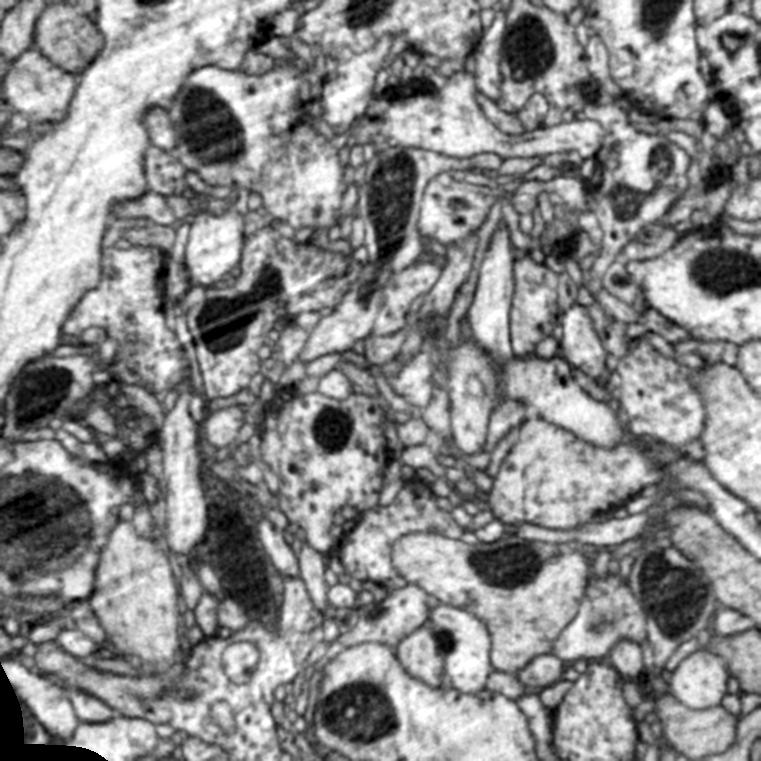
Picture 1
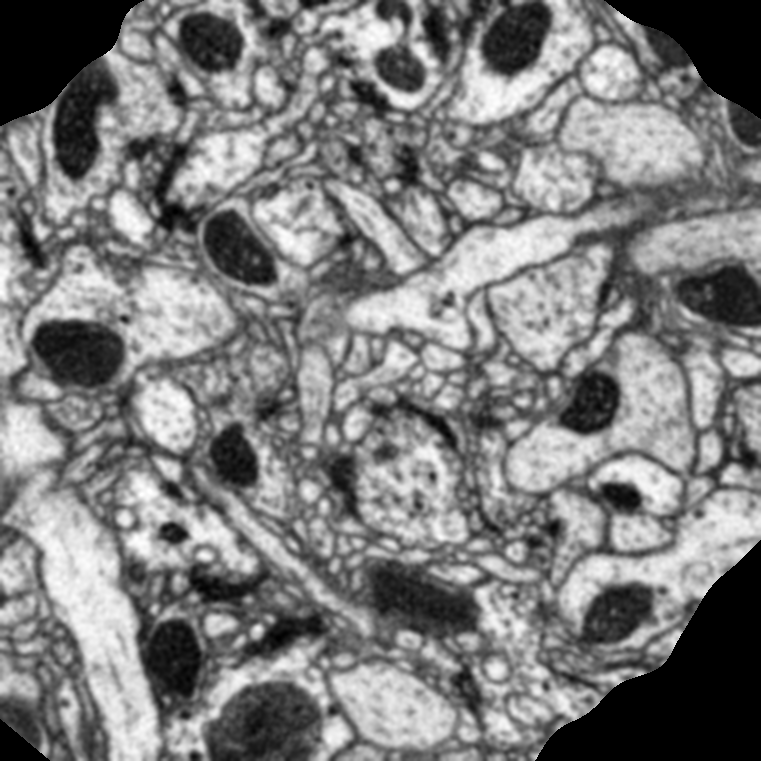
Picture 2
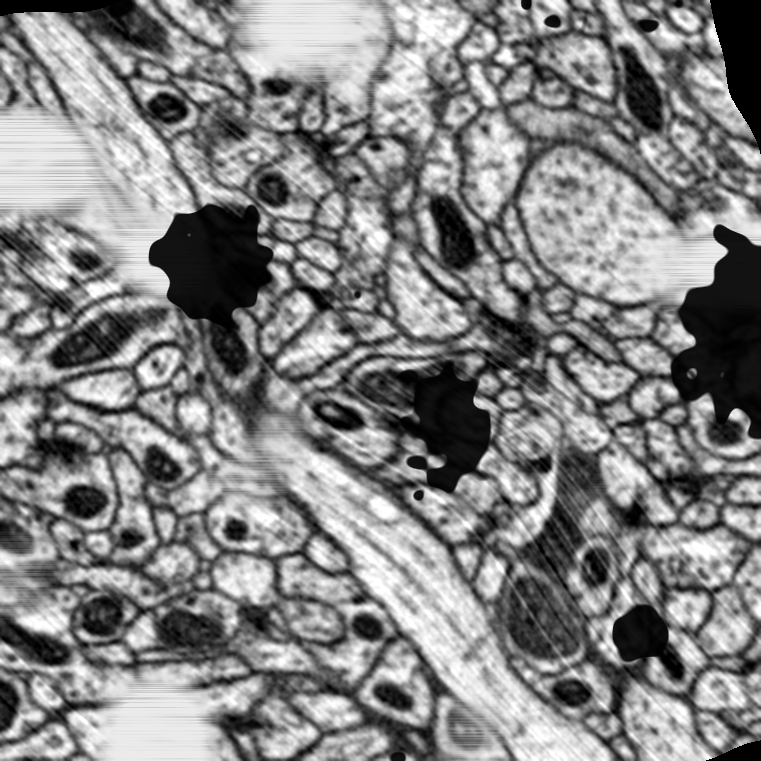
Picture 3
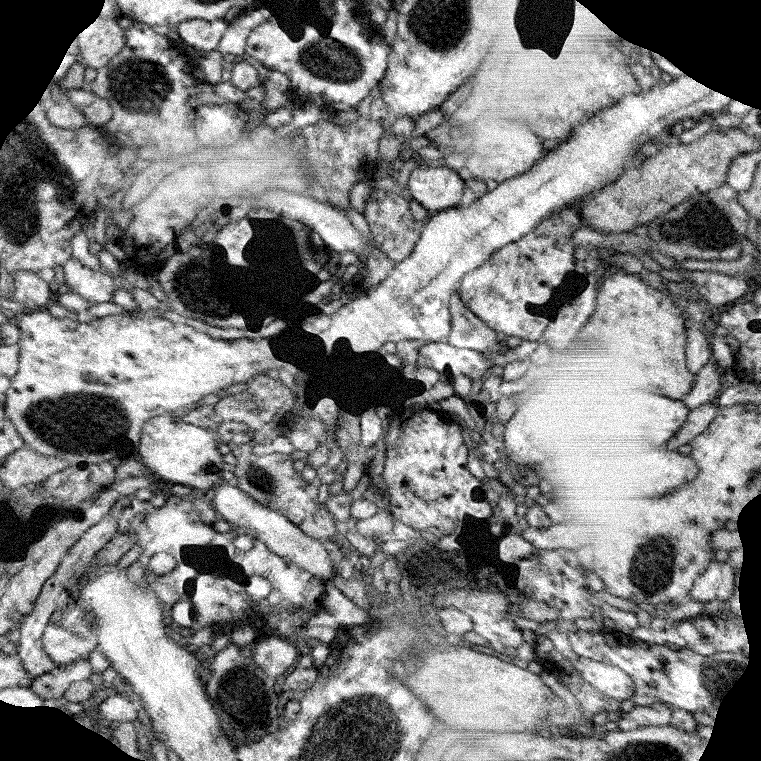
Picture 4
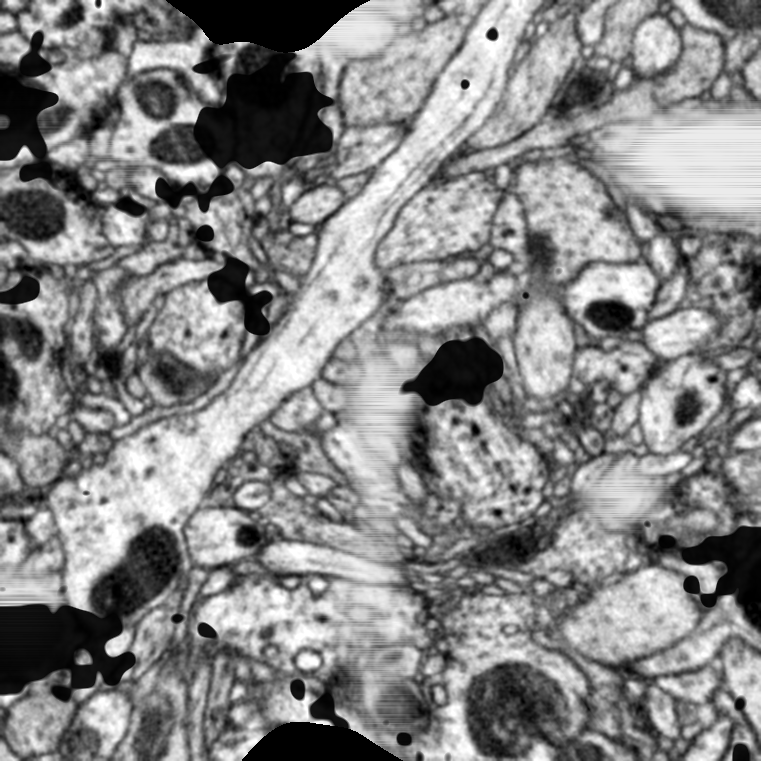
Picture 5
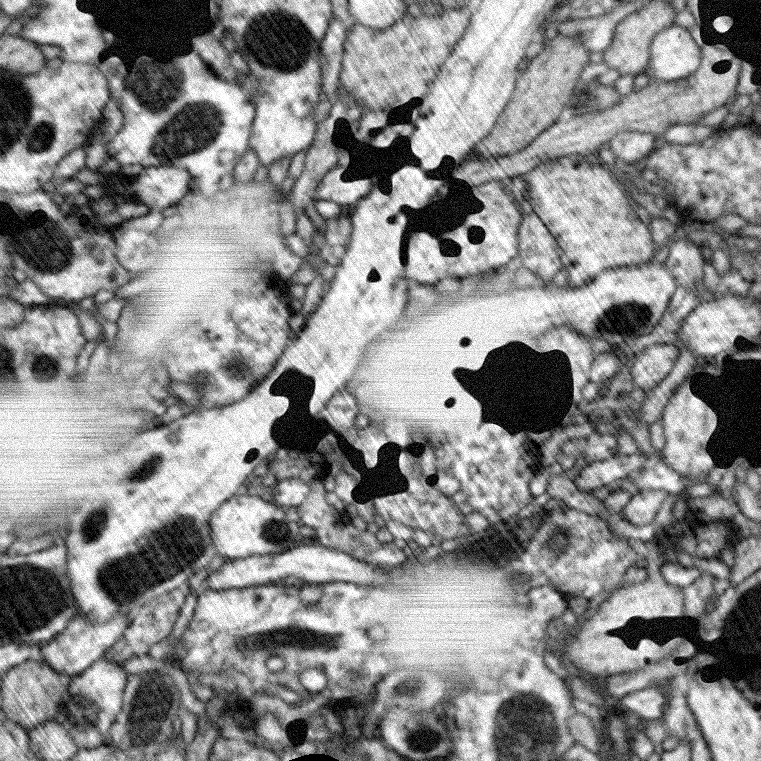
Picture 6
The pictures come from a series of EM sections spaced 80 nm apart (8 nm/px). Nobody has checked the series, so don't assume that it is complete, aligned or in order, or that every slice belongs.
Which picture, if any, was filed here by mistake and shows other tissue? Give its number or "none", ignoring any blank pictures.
3

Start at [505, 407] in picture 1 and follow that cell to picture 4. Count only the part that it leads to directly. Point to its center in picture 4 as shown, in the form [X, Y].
[467, 332]

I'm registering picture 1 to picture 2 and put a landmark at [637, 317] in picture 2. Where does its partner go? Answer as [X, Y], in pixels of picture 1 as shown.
[601, 547]

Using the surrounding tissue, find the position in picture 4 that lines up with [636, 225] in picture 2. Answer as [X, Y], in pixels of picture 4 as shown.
[596, 175]

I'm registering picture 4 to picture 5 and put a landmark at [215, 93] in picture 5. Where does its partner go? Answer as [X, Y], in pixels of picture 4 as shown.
[383, 19]

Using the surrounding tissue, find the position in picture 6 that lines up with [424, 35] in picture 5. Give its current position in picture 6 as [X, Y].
[429, 14]

